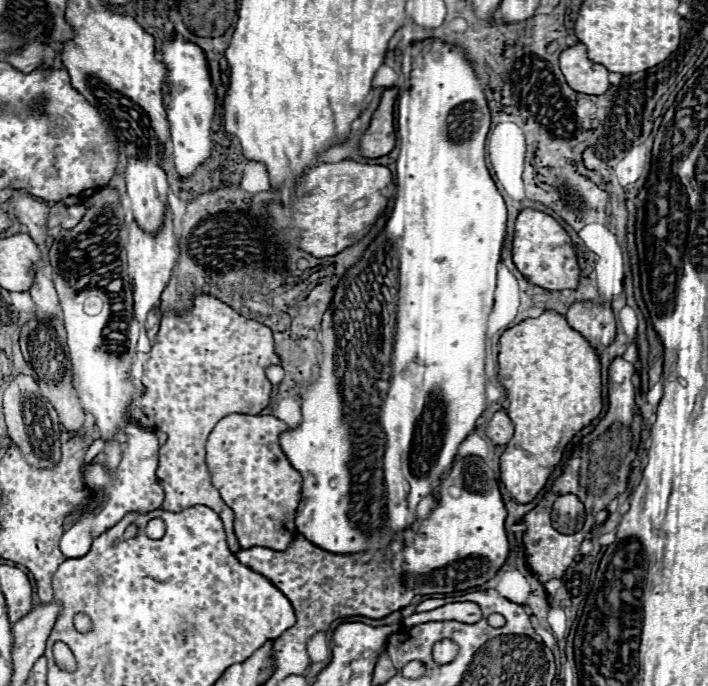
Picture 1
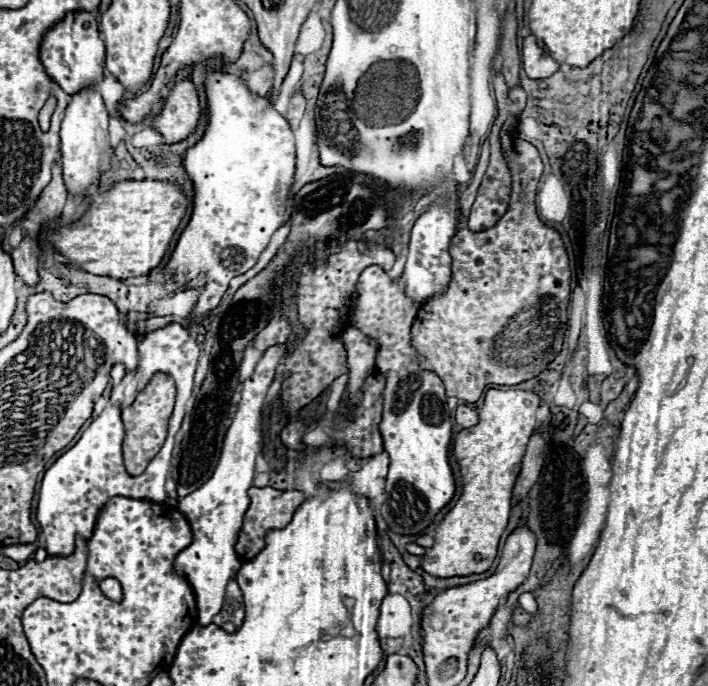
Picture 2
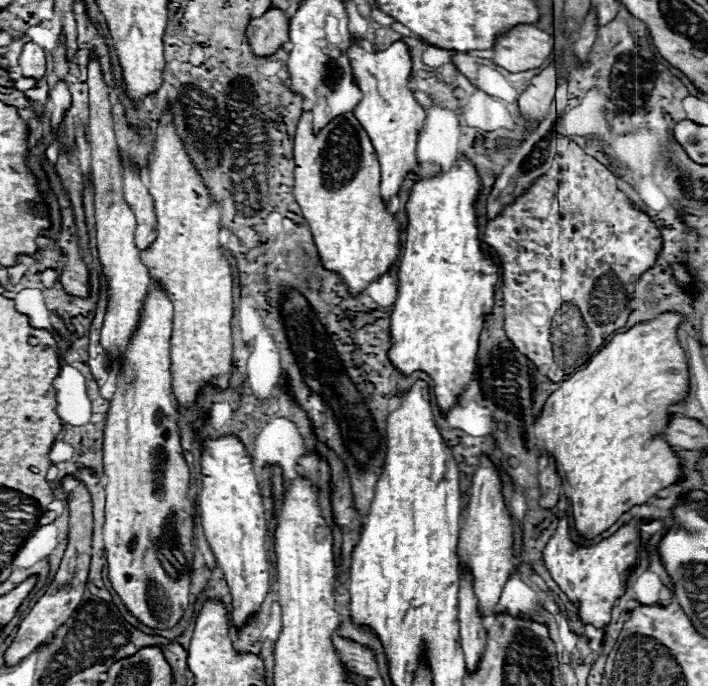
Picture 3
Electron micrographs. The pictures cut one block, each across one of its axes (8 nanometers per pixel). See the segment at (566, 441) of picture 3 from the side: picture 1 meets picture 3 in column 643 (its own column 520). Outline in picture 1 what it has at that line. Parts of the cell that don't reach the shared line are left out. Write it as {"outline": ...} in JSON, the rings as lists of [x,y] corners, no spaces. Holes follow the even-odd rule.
{"outline":[[[544,312],[502,334],[498,382],[506,390],[506,412],[514,424],[514,436],[500,456],[500,478],[518,504],[528,504],[546,486],[566,444],[602,410],[600,358],[560,314]]]}

